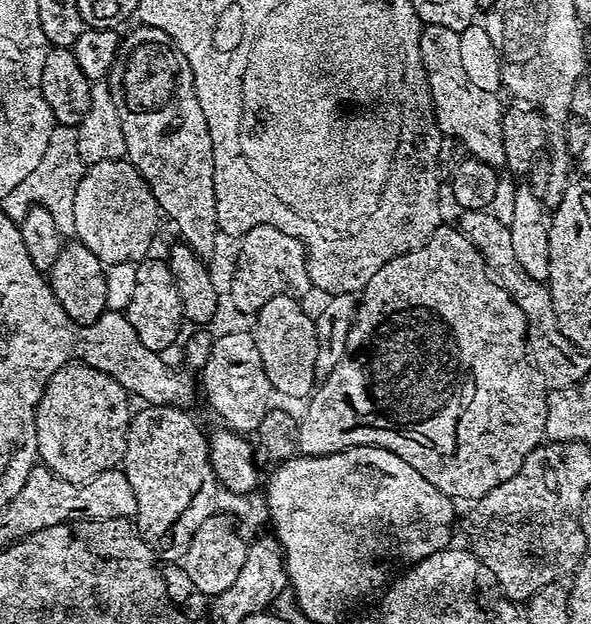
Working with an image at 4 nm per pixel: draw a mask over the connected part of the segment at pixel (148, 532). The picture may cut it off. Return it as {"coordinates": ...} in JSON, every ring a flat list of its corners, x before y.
{"coordinates":[[142,405,131,414,130,424,126,430,126,452,122,458,124,464,124,470,127,475,127,479,132,490,136,495,136,511,134,513,134,519,136,520,136,526,138,534,141,535,143,541,148,544,151,551,154,552,155,556,162,557,167,555,165,558,170,561,181,560,182,556,186,554,186,546,192,541,192,537,196,533,196,529,200,529,200,525,204,525,204,521,208,521,208,517,212,517,216,513,214,507,218,503,218,491,220,492,220,484,218,478,214,476,214,470,210,464,210,448,208,446,208,435,198,428,198,423,189,414,191,413,185,407,156,407,153,405]]}

